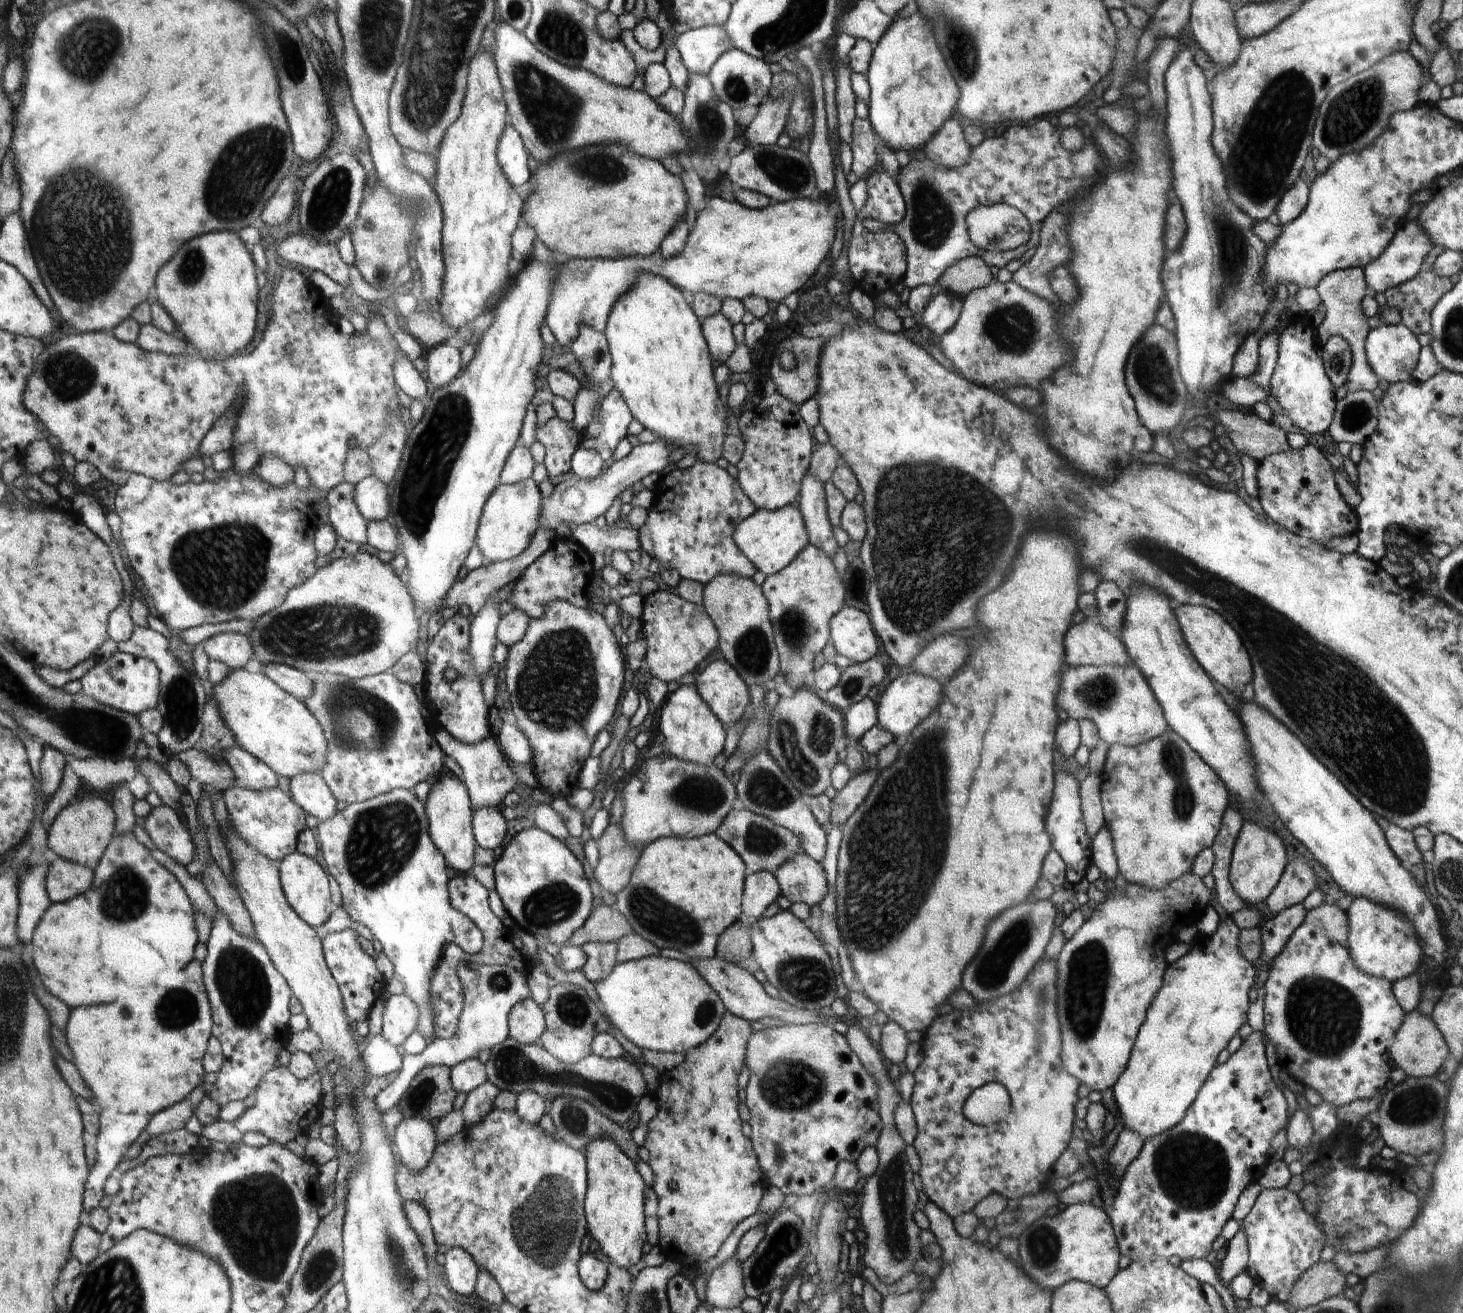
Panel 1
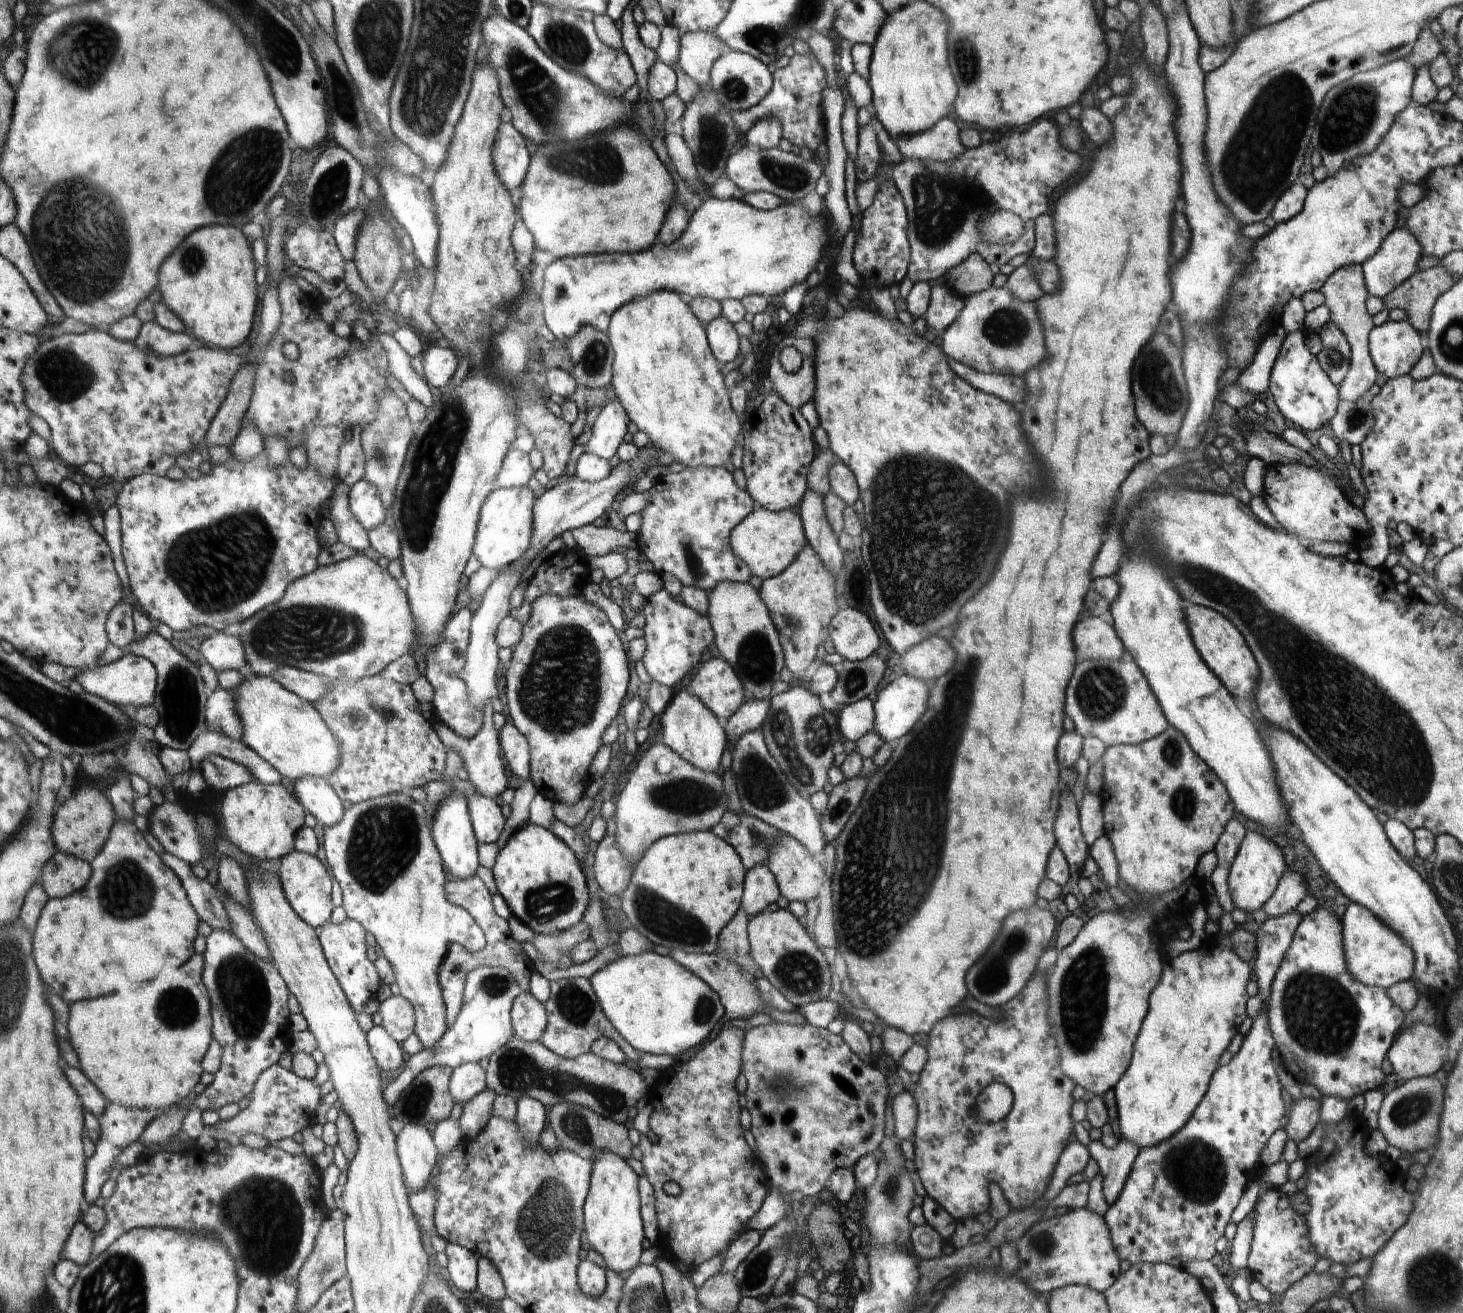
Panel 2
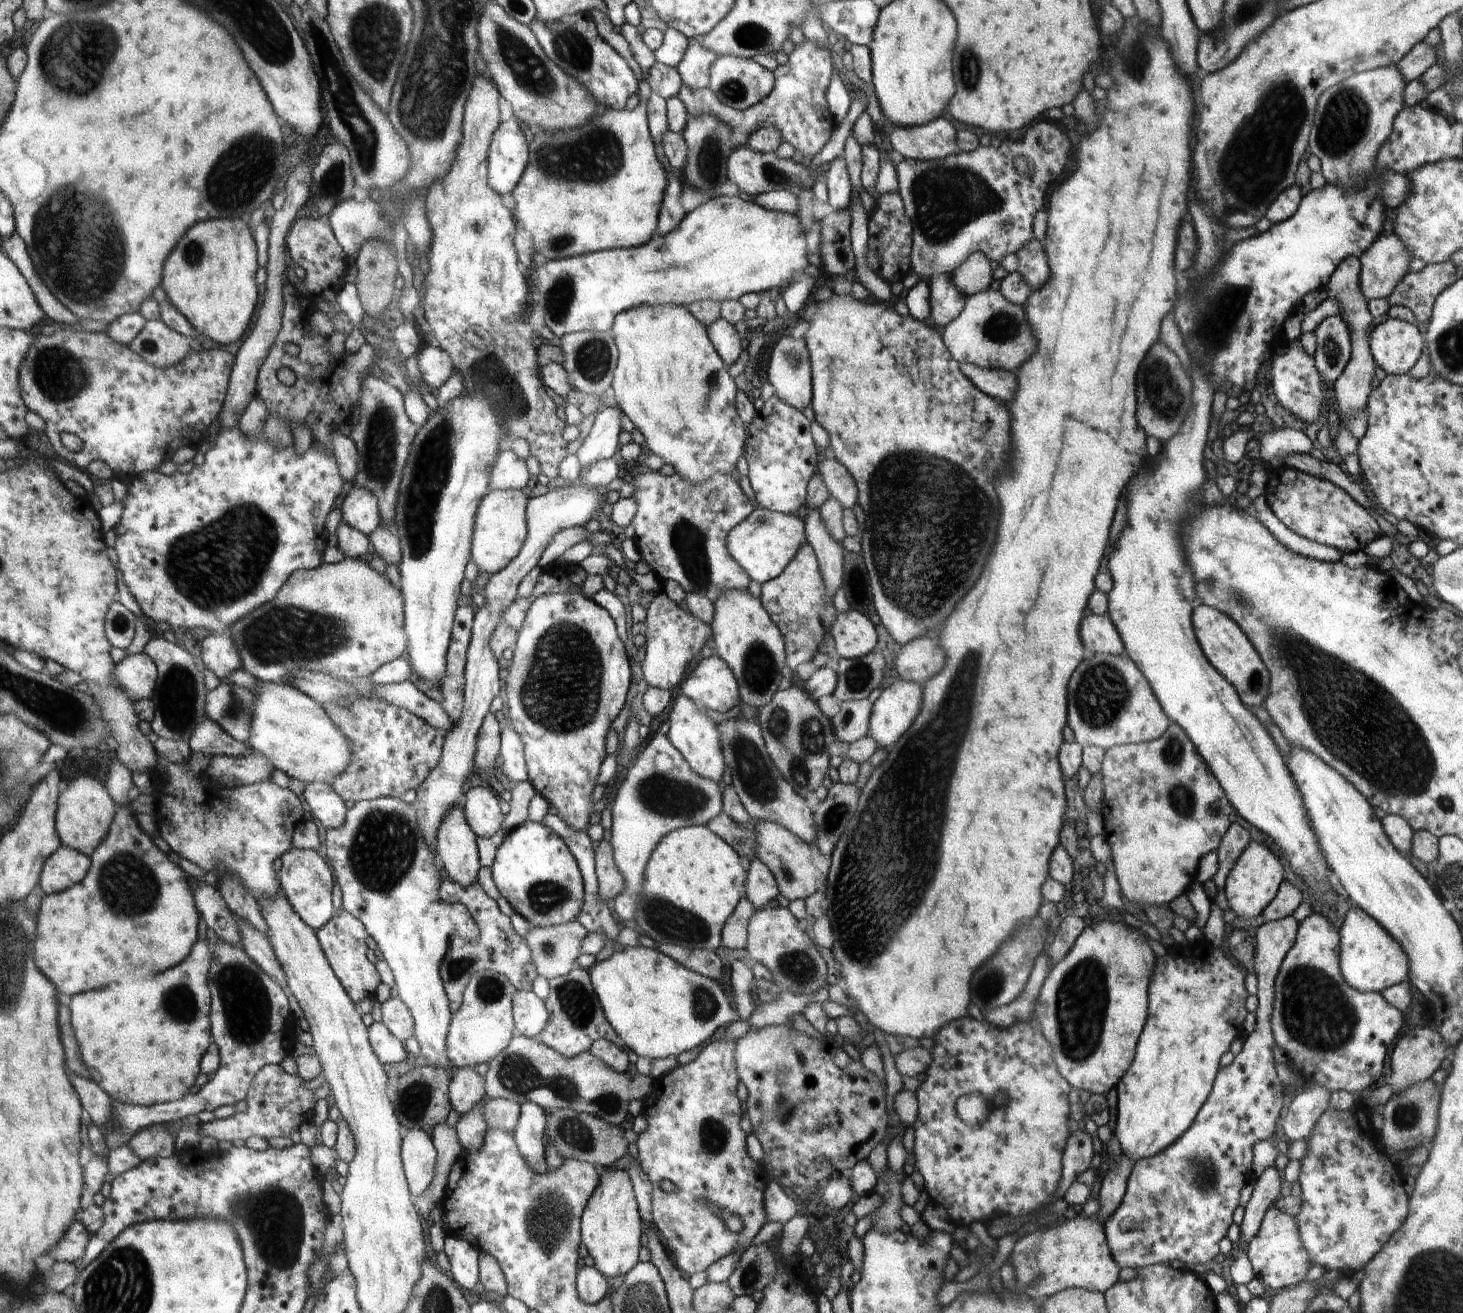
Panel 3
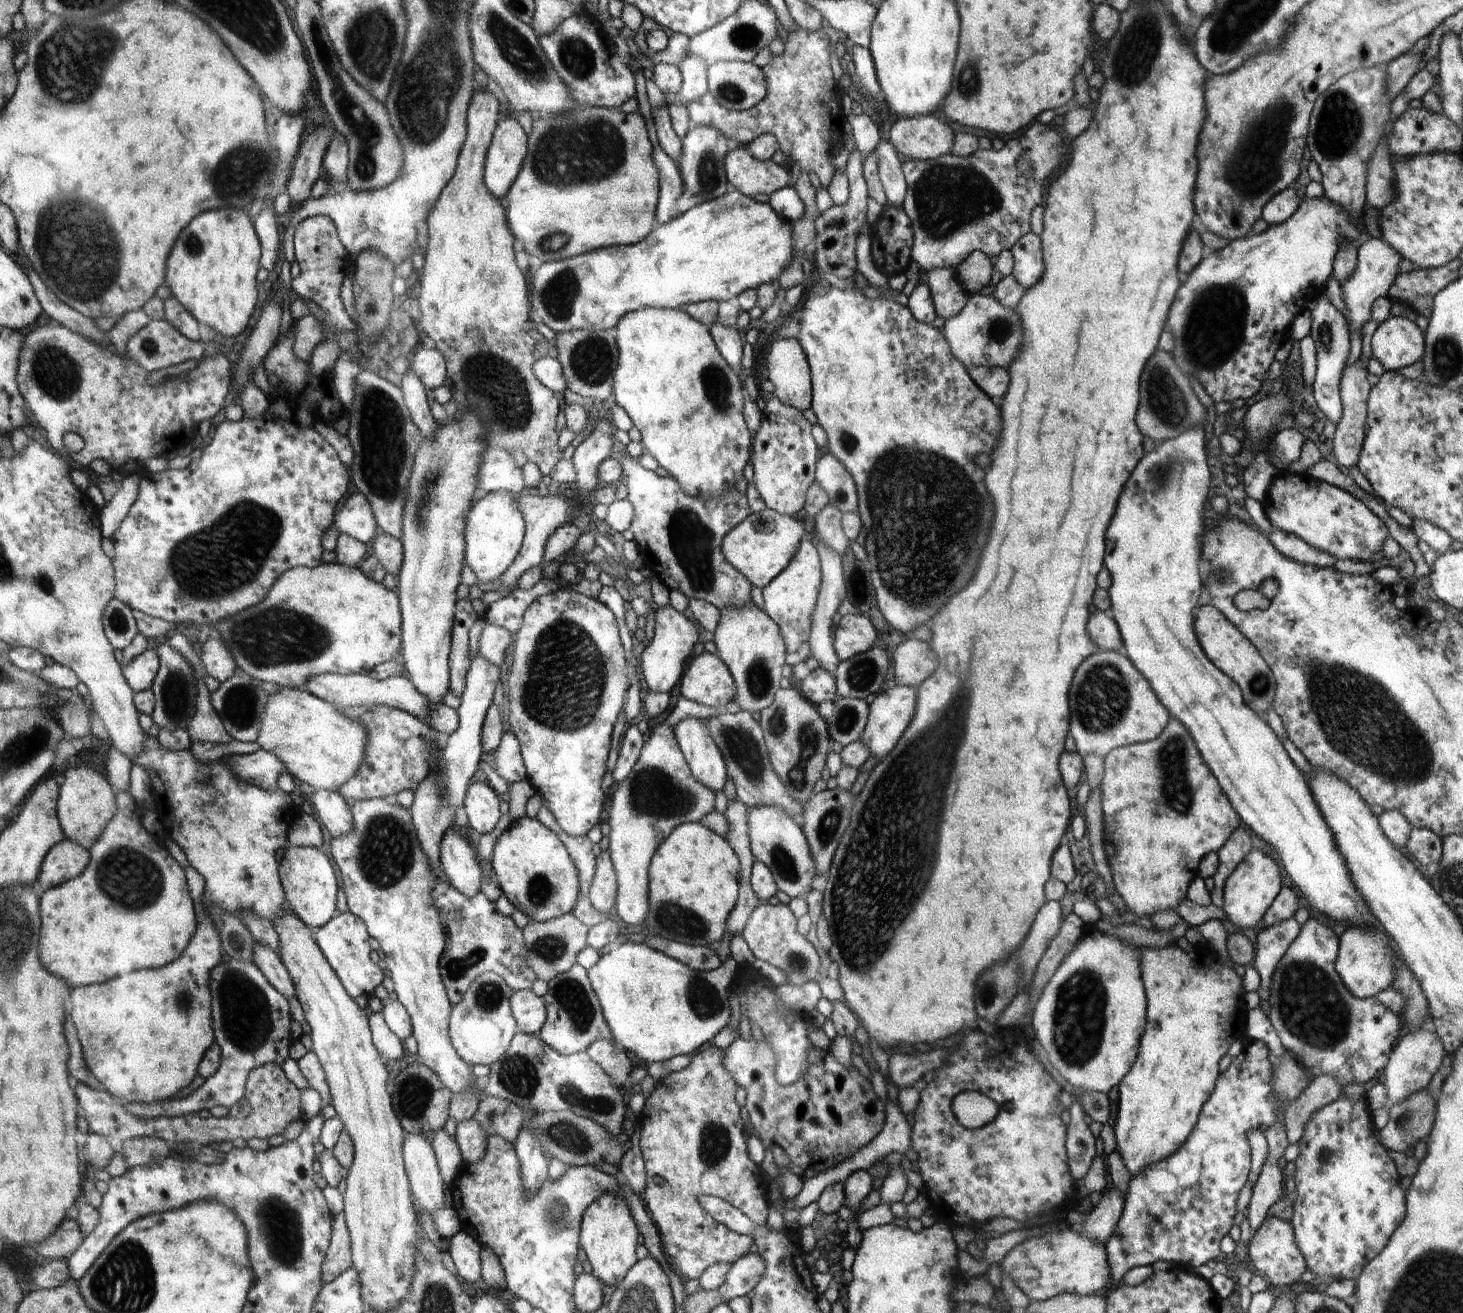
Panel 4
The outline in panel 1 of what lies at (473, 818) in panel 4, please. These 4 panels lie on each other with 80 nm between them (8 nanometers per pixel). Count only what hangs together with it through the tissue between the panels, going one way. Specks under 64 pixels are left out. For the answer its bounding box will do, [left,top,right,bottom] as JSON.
[474,807,508,851]

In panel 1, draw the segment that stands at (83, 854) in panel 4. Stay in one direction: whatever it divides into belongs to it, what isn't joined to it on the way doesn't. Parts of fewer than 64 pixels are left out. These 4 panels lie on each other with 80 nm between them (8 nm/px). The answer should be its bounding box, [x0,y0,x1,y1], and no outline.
[48,857,94,903]

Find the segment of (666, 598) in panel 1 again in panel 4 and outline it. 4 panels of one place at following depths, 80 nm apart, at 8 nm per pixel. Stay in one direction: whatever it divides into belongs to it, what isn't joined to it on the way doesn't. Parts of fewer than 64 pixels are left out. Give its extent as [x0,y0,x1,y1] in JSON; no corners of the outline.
[640,604,698,693]

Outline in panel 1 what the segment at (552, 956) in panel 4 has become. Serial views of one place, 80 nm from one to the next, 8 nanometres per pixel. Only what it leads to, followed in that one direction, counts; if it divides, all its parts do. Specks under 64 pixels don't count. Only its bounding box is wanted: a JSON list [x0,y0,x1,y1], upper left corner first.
[568,903,634,947]

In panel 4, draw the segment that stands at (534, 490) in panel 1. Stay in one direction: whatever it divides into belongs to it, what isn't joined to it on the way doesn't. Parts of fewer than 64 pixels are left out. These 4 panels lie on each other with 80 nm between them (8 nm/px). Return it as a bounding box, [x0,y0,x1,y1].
[464,491,527,590]

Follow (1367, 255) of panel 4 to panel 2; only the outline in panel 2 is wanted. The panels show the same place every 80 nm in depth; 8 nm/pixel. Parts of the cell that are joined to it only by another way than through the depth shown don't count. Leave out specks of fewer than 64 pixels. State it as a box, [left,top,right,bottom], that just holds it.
[1361,226,1423,299]

